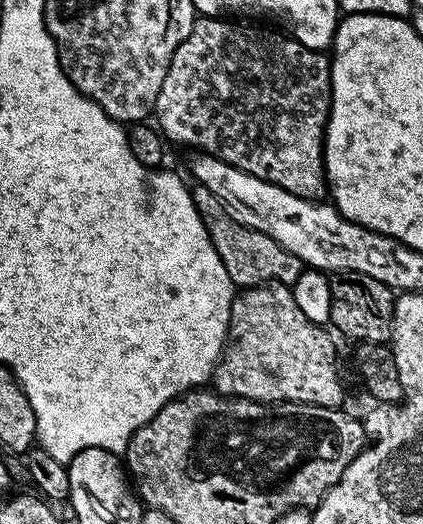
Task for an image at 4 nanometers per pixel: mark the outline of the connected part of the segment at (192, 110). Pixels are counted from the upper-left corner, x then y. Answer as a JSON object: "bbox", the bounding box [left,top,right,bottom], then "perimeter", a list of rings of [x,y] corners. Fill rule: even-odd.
{"bbox":[152,16,330,202],"perimeter":[[[222,16],[195,17],[192,32],[176,48],[172,56],[172,64],[168,68],[168,76],[164,76],[164,84],[160,84],[160,96],[156,96],[156,104],[152,111],[156,125],[171,143],[179,142],[182,146],[195,146],[198,152],[215,154],[220,160],[240,168],[244,172],[252,172],[252,176],[260,176],[260,180],[268,180],[288,192],[313,202],[325,199],[328,194],[326,181],[326,121],[330,119],[330,60],[321,50],[304,48],[289,33],[277,34],[274,30],[261,30],[258,26],[241,26],[241,21],[227,20]]]}

